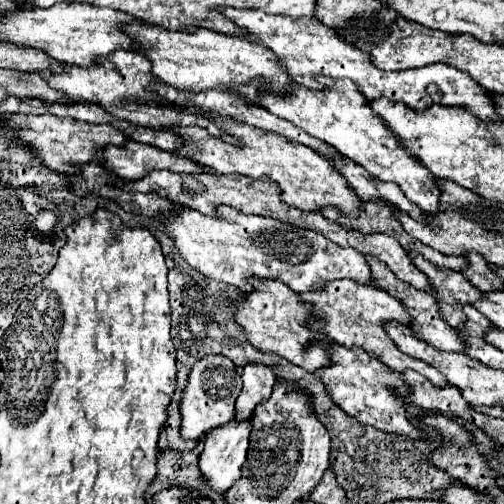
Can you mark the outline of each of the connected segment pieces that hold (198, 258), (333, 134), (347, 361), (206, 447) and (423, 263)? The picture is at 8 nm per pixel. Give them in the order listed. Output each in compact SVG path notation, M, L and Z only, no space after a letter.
M181 208L181 216L165 220L169 236L175 240L179 254L207 278L215 278L253 292L249 278L281 280L295 292L321 290L327 282L349 278L359 284L373 284L369 264L363 254L353 248L341 248L325 236L289 226L263 216L245 216L233 208L221 208L221 216L205 216L191 208Z
M317 78L321 84L325 84L325 90L309 90L305 86L293 86L291 96L287 98L275 98L275 96L261 96L257 90L257 82L251 82L247 86L239 86L237 92L249 102L257 102L265 110L273 112L279 118L285 118L293 122L297 128L307 132L313 138L319 138L331 146L335 146L343 156L353 160L355 164L363 166L371 176L397 184L403 194L417 204L425 214L433 216L439 210L439 178L431 174L427 166L423 166L417 158L401 146L401 140L383 126L381 118L373 114L373 108L369 106L369 100L353 86L349 80L333 80L333 78Z
M331 346L331 366L319 370L327 392L333 402L339 404L349 416L357 418L361 424L371 424L389 434L403 434L409 438L425 438L425 430L417 424L411 424L409 418L409 386L401 382L401 374L383 366L377 358L371 358L363 350L347 350L343 346Z
M251 420L249 422L229 422L229 426L217 426L217 430L211 430L203 440L203 450L199 458L199 470L203 478L209 482L213 490L227 492L233 482L241 476L241 466L245 464L245 454L249 450L249 434L251 434Z
M411 252L409 256L415 262L415 266L423 274L427 274L429 282L437 288L437 302L441 306L441 316L457 330L465 328L467 316L463 312L463 304L477 302L477 298L481 298L483 292L477 290L473 284L469 284L461 272L437 268L429 260L421 258L421 254L417 252Z

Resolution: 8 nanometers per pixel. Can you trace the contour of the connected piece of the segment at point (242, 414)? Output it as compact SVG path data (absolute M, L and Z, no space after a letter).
M249 362L243 368L243 390L237 398L235 404L235 418L237 420L247 420L253 416L255 406L269 398L271 388L275 384L275 374L273 368L261 366L259 362Z

